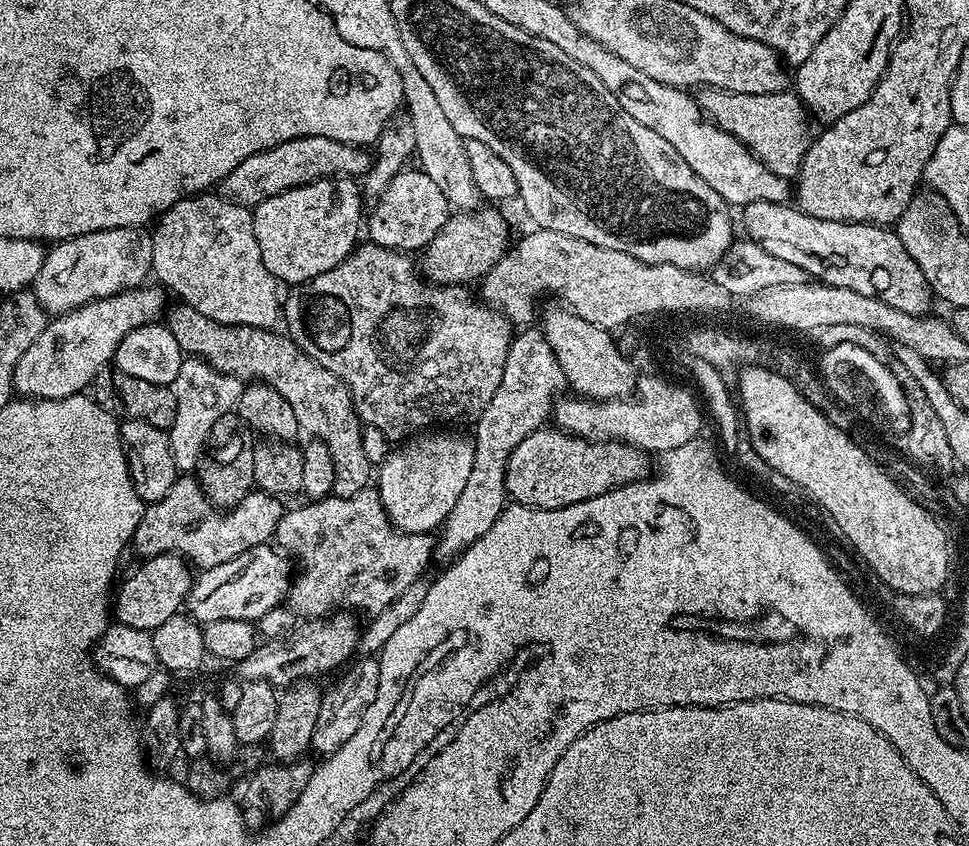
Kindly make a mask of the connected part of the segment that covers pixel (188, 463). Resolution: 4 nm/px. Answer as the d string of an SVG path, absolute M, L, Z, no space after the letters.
M186 358L182 362L182 370L178 370L178 378L170 387L176 395L174 422L172 427L167 429L170 450L174 454L177 473L192 474L195 473L196 463L204 452L210 430L214 430L214 422L218 422L218 418L222 418L239 405L245 385L237 376L222 374L204 360Z

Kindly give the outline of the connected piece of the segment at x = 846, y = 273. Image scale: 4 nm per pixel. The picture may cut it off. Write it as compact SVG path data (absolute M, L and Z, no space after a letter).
M750 202L743 205L747 239L753 240L766 254L794 262L816 282L858 290L870 298L878 298L894 310L923 316L934 303L932 288L926 282L918 262L910 258L898 234L888 226L857 224L847 220L823 220L807 216L791 203Z

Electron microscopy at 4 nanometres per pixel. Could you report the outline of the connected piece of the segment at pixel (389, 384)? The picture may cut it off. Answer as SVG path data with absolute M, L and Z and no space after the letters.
M364 242L352 249L352 253L334 270L326 270L326 274L318 274L307 284L295 285L294 290L282 304L282 320L288 323L287 335L292 341L312 359L330 370L340 380L344 381L352 392L352 401L361 421L367 427L382 430L389 441L400 442L413 434L423 433L433 426L444 426L447 420L475 421L476 417L486 410L490 398L494 398L494 390L502 382L502 374L506 366L508 351L514 339L514 325L498 307L485 303L484 300L472 297L469 289L462 284L434 284L429 282L419 271L412 269L413 258L407 251L397 251L371 242Z

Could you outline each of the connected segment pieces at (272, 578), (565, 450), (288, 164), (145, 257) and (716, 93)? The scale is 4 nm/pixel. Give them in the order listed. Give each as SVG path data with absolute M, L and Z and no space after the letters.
M269 543L251 547L250 550L243 551L237 558L230 559L229 562L222 562L219 566L203 569L193 579L190 594L185 600L187 613L200 624L218 620L242 620L246 622L260 620L267 610L279 607L287 599L292 581L290 566L292 567L289 557Z
M545 426L522 438L522 442L514 446L514 450L508 456L504 490L515 503L522 504L525 508L558 510L574 506L578 502L586 502L590 498L598 498L598 494L608 494L610 490L621 488L624 484L633 484L635 480L646 480L653 471L652 464L654 468L654 460L649 453L626 441L587 440L581 436L561 432L555 426Z
M299 136L254 154L246 158L246 162L234 166L234 170L230 170L230 174L226 174L226 178L220 181L218 192L224 199L251 210L266 202L266 198L274 198L274 194L313 184L315 180L363 177L373 162L373 157L364 152L367 151L355 144L334 142L321 136Z
M115 228L98 230L90 234L72 236L69 240L53 243L44 253L42 270L34 285L36 301L43 306L45 313L63 314L86 306L95 300L110 298L119 292L139 288L149 279L152 271L152 238L140 228Z
M700 88L698 103L712 123L734 134L734 138L741 140L767 168L774 170L774 174L785 178L795 177L810 143L810 113L795 91L746 94L727 92L721 88Z

